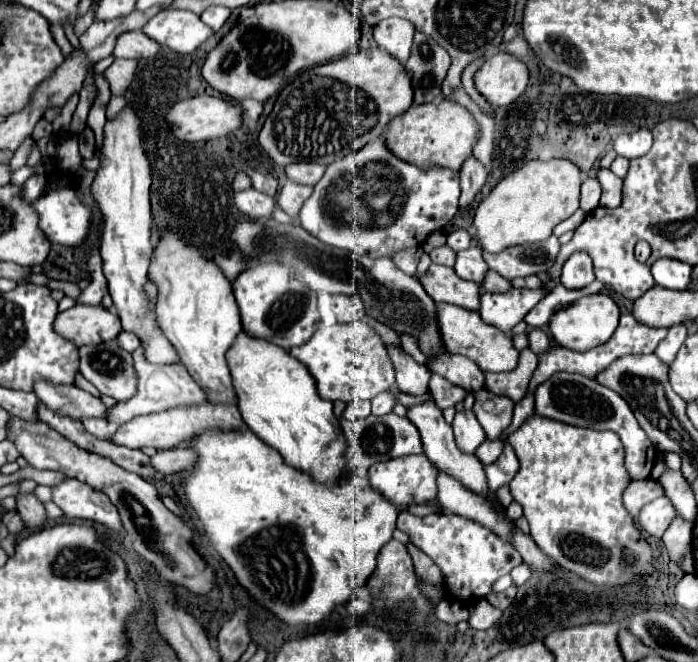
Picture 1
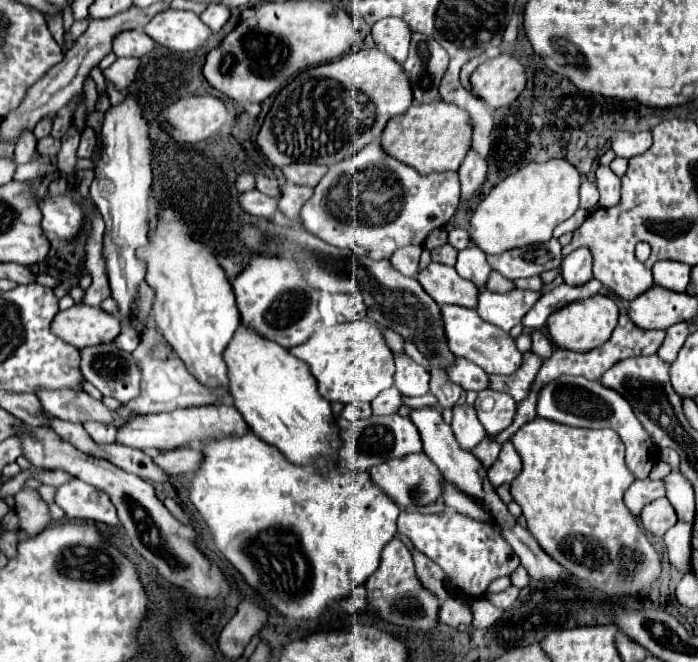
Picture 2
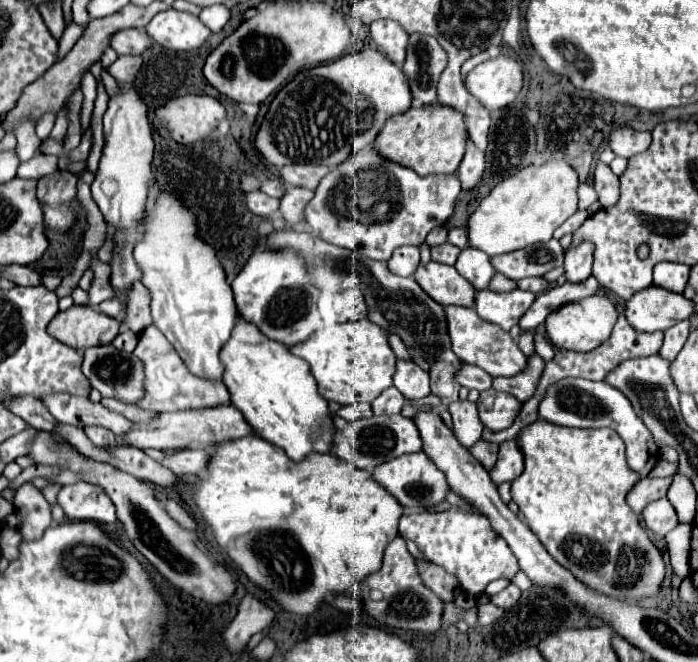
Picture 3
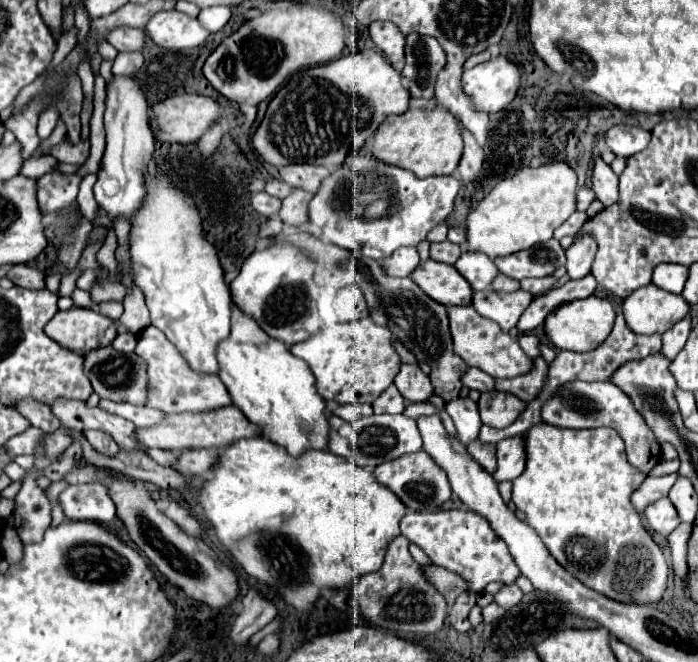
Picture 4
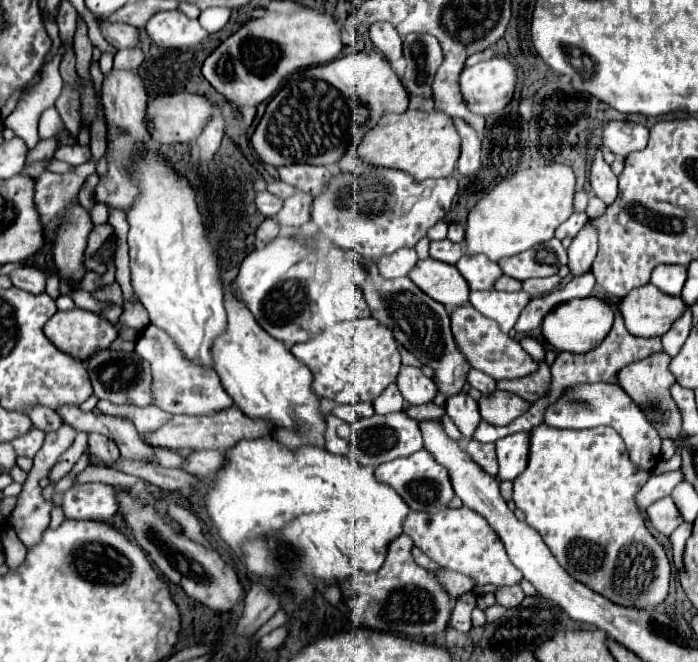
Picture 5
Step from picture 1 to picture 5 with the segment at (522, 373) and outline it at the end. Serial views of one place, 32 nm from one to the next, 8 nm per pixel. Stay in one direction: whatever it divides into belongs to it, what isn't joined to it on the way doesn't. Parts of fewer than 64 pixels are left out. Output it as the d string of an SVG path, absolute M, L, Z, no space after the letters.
M542 360L542 362L538 362L538 370L530 376L516 378L516 380L500 380L498 390L514 392L524 400L534 402L536 398L540 398L540 394L546 394L548 378L550 378L550 366Z

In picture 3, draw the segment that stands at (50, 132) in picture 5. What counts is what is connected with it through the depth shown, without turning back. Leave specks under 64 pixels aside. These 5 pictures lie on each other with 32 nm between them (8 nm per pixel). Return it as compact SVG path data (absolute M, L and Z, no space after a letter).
M44 114L40 120L36 122L36 134L41 140L48 138L54 126L54 114Z

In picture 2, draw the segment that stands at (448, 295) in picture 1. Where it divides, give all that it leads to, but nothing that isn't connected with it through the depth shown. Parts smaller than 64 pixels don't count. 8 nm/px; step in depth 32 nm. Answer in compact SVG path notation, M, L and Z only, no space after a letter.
M432 262L426 270L418 272L416 278L438 304L458 304L464 308L478 306L478 286L460 278L450 266L440 266Z

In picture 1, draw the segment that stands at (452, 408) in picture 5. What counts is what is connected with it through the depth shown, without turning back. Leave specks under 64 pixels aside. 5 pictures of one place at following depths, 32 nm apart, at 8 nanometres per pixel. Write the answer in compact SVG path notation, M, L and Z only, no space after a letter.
M472 410L456 412L452 428L454 428L454 436L456 436L456 446L464 454L476 454L478 446L486 440L486 434L484 434L482 426L478 424Z

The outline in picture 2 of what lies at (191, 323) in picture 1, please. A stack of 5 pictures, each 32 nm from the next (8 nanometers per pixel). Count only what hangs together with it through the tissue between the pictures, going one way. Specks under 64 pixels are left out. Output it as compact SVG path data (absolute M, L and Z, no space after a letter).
M176 218L156 222L150 234L150 246L148 250L140 250L140 258L148 266L146 282L156 290L152 314L162 336L200 384L212 390L222 388L230 394L228 368L222 354L240 326L240 314L224 270L204 246L188 238L188 226L176 222Z

